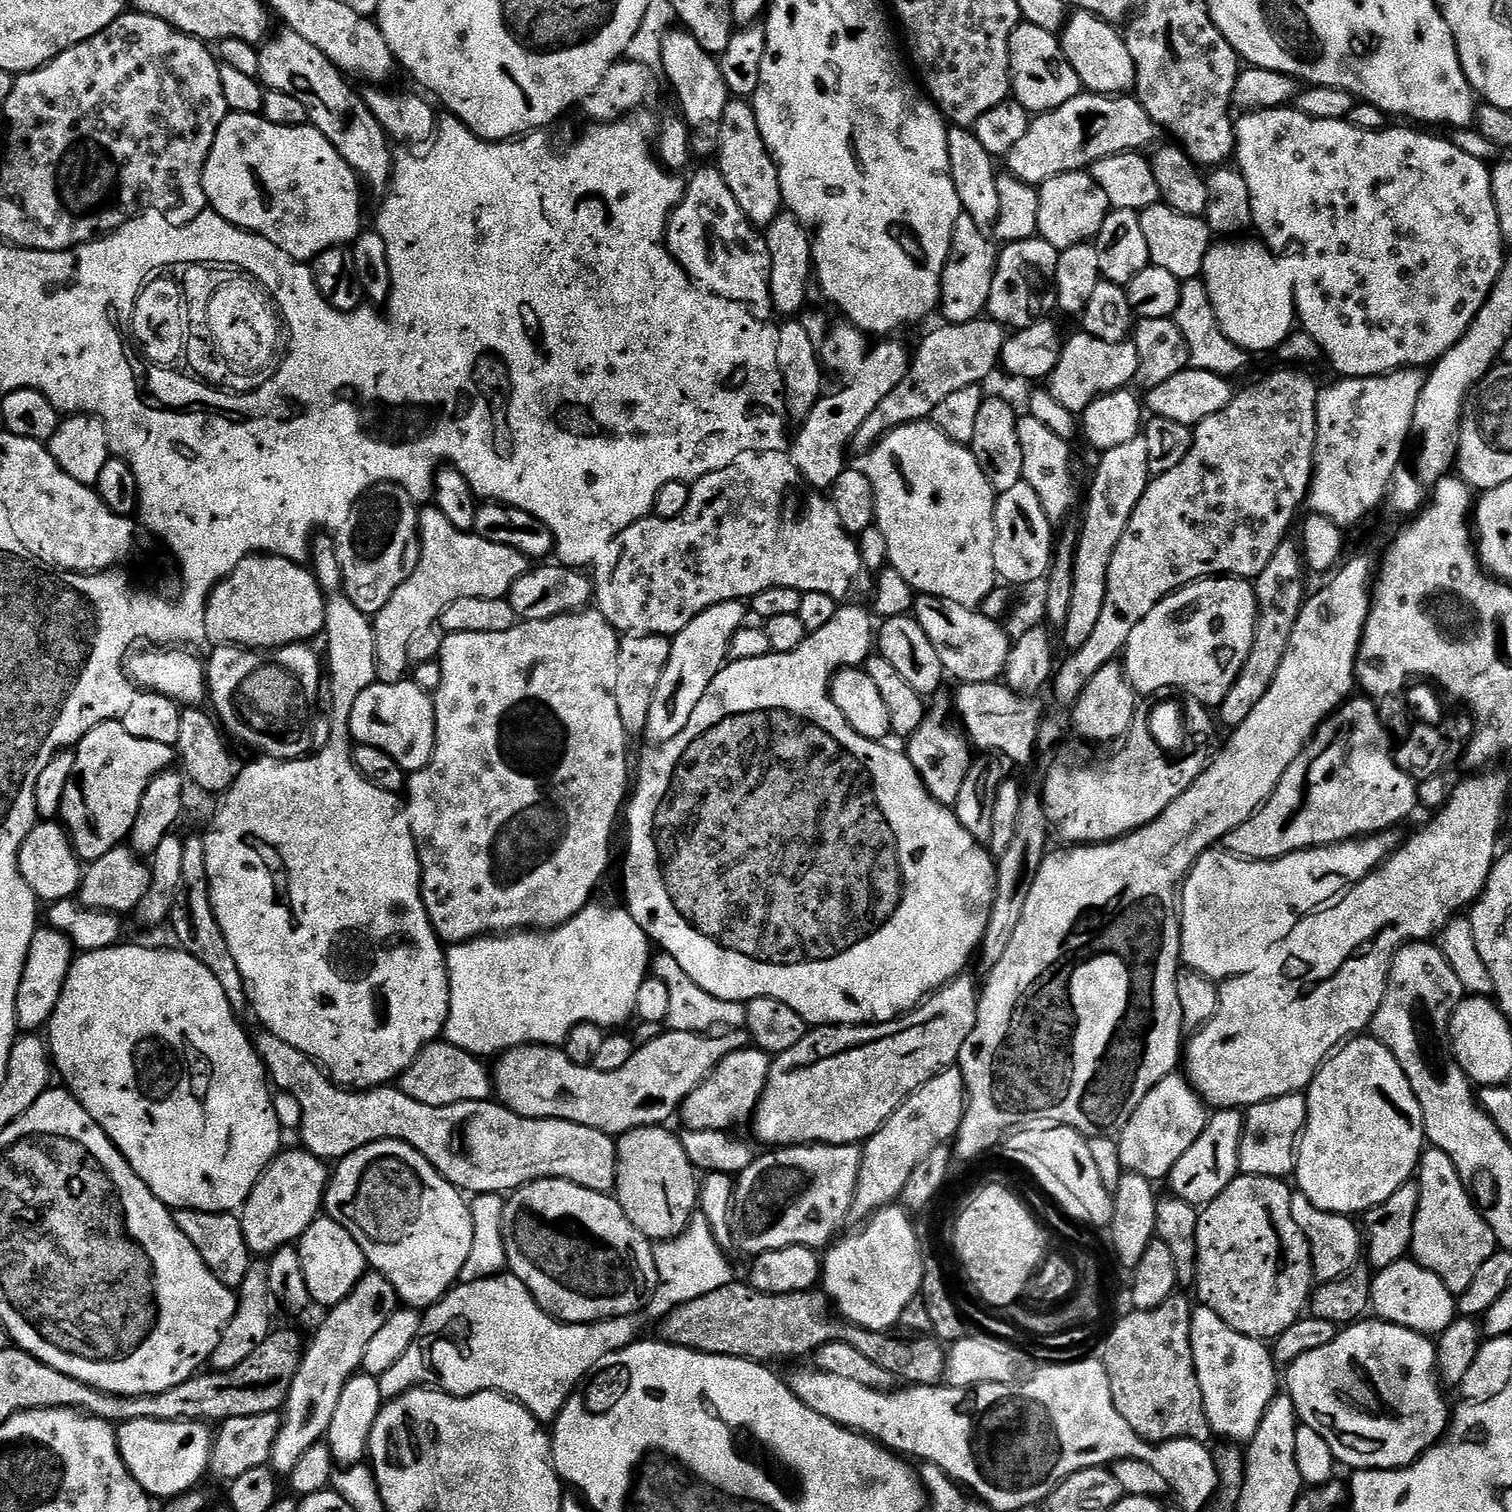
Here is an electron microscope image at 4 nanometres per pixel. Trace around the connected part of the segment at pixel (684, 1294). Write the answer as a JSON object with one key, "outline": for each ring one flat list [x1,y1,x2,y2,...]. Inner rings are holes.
{"outline":[[702,1214,693,1215,688,1229,673,1240,661,1240,653,1247,654,1262,658,1270,658,1286,646,1305,646,1313,653,1322,663,1320,666,1314,702,1294,722,1290,722,1286,733,1283,732,1264,727,1260,725,1249,714,1238,708,1219]]}

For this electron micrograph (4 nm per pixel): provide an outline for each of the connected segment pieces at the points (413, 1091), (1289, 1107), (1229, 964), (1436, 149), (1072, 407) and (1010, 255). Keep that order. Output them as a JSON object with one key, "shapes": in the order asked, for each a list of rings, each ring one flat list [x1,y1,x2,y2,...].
{"shapes":[[[447,1042,427,1044,420,1051,418,1058,403,1074,398,1087,414,1102,422,1102,422,1106,454,1106,458,1102,478,1102,489,1099,494,1092,494,1076,484,1069,483,1059,471,1056,466,1050]],[[1291,1092,1273,1100,1256,1104,1243,1113,1244,1129,1240,1135,1240,1172,1245,1176,1288,1178,1296,1171,1296,1154,1304,1125,1308,1122,1308,1098,1304,1092]],[[1389,830,1378,832,1375,836,1344,840,1341,844,1303,848,1301,852,1291,852,1276,860,1243,860,1227,850,1202,853,1198,862,1194,862,1188,871,1178,893,1181,961,1191,971,1217,982,1233,980,1235,976,1254,970,1264,963,1275,944,1280,946,1287,941,1290,930,1294,930,1303,917,1333,903,1352,885,1362,882,1362,878,1380,867,1398,847,1396,834]],[[1295,106,1262,108,1255,112,1244,112,1243,115,1235,121,1235,126,1236,128,1262,128,1262,134,1268,134,1268,142,1274,142,1274,144,1272,144,1272,150,1274,150,1274,146,1282,146,1282,150,1286,150,1286,154,1292,156,1292,166,1294,166,1294,182,1292,182,1292,184,1294,184,1294,188,1300,190,1300,182,1298,182,1296,178,1302,178,1302,192,1300,192,1300,196,1302,196,1304,204,1312,204,1312,208,1316,206,1316,210,1310,214,1310,222,1308,222,1308,226,1306,226,1306,230,1304,230,1304,238,1306,238,1306,244,1308,244,1308,256,1310,256,1310,258,1308,258,1308,260,1310,260,1310,270,1308,270,1310,278,1306,276,1306,272,1304,272,1304,274,1294,274,1296,277,1296,281,1294,282,1294,298,1296,299,1296,314,1303,331,1309,332,1314,338,1314,342,1318,342,1321,353,1326,357,1326,360,1328,356,1329,362,1332,363,1333,370,1340,372,1336,374,1344,378,1350,376,1382,376,1386,372,1394,372,1403,367,1420,370,1425,367,1423,364,1432,366,1435,365,1436,361,1441,360,1445,354,1464,337,1466,330,1472,325,1478,312,1482,310,1486,298,1492,292,1494,282,1498,282,1498,274,1504,265,1506,245,1502,238,1502,226,1498,226,1498,210,1494,206,1492,173,1489,165,1478,158,1470,158,1470,154,1466,154,1466,150,1458,150,1458,146,1453,144,1451,139,1444,138,1444,140,1439,140,1436,136,1427,136,1427,134,1424,133,1427,131,1424,130,1416,130,1420,132,1411,132,1408,128,1389,126,1382,132,1371,132,1370,130,1356,128,1353,124,1349,124,1347,120,1315,120]],[[1077,331,1077,336,1072,336,1063,341,1060,349,1060,361,1051,376,1046,381,1046,387,1050,395,1058,402,1062,402,1062,406,1066,406,1066,410,1082,414,1090,406,1090,402,1094,402,1100,396,1105,396,1107,392,1119,392,1127,389,1129,385,1135,381,1138,374,1138,350,1135,343,1132,342,1102,342,1102,338,1094,338,1089,332]],[[1039,238,1004,244,996,258,996,273,990,286,987,315,1012,330,1045,319,1051,313,1048,311,1056,308,1056,275,1060,254,1061,249]]]}

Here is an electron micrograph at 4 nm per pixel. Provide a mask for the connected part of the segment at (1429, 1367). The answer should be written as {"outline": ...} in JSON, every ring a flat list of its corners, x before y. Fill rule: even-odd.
{"outline":[[1364,1318,1355,1324,1347,1325,1343,1330,1337,1331,1334,1342,1330,1342,1330,1346,1318,1346,1318,1350,1310,1350,1299,1356,1292,1364,1287,1365,1288,1388,1286,1388,1286,1395,1294,1402,1300,1423,1310,1426,1310,1430,1314,1430,1316,1433,1322,1434,1322,1438,1326,1438,1326,1446,1332,1448,1333,1456,1341,1465,1349,1464,1352,1470,1405,1468,1419,1460,1429,1448,1439,1444,1450,1427,1450,1408,1448,1412,1447,1402,1440,1397,1442,1384,1436,1370,1436,1346,1429,1337,1423,1336,1421,1332,1415,1332,1397,1324,1387,1324,1386,1321,1379,1318,1368,1319]]}

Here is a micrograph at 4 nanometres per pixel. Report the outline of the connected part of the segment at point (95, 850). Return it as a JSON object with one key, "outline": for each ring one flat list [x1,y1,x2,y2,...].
{"outline":[[114,720,87,732,74,751,76,761,66,782,66,794,62,794,59,819,76,855,81,861,91,862,102,858,102,854,110,854,110,850,121,847,131,837,146,786,158,772,173,767,178,753,173,745,146,742,146,738,126,734,123,723]]}

